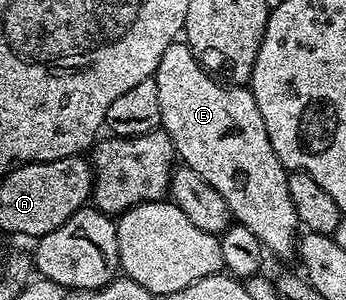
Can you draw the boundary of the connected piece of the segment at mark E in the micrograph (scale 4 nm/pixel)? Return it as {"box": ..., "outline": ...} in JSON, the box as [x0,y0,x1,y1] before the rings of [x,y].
{"box":[152,41,300,259],"outline":[[[175,41],[164,49],[160,65],[152,76],[156,81],[156,93],[160,93],[161,130],[168,133],[174,143],[175,156],[185,166],[191,167],[224,201],[228,201],[231,216],[241,226],[252,229],[260,237],[263,248],[280,258],[286,259],[295,254],[296,244],[300,238],[300,224],[292,197],[288,197],[288,172],[276,157],[272,141],[268,141],[268,129],[264,129],[264,117],[256,109],[256,97],[246,85],[227,85],[219,81],[190,52],[185,41]]]}

